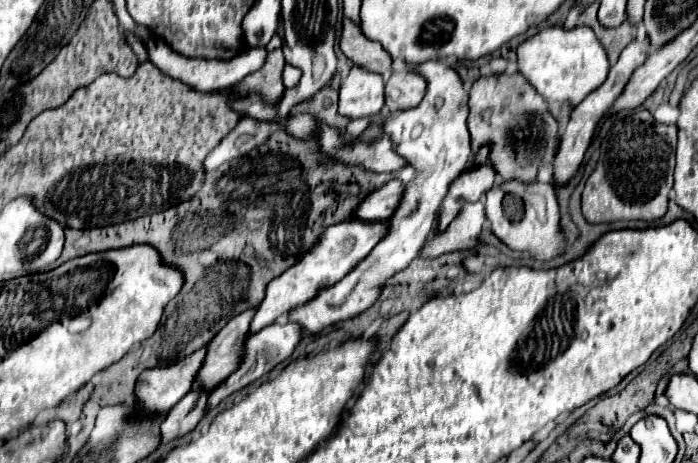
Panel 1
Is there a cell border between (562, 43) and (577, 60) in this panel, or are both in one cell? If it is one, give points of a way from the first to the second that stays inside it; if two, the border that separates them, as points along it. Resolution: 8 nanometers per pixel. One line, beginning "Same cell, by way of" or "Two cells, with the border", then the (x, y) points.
Same cell, by way of (565, 56)

